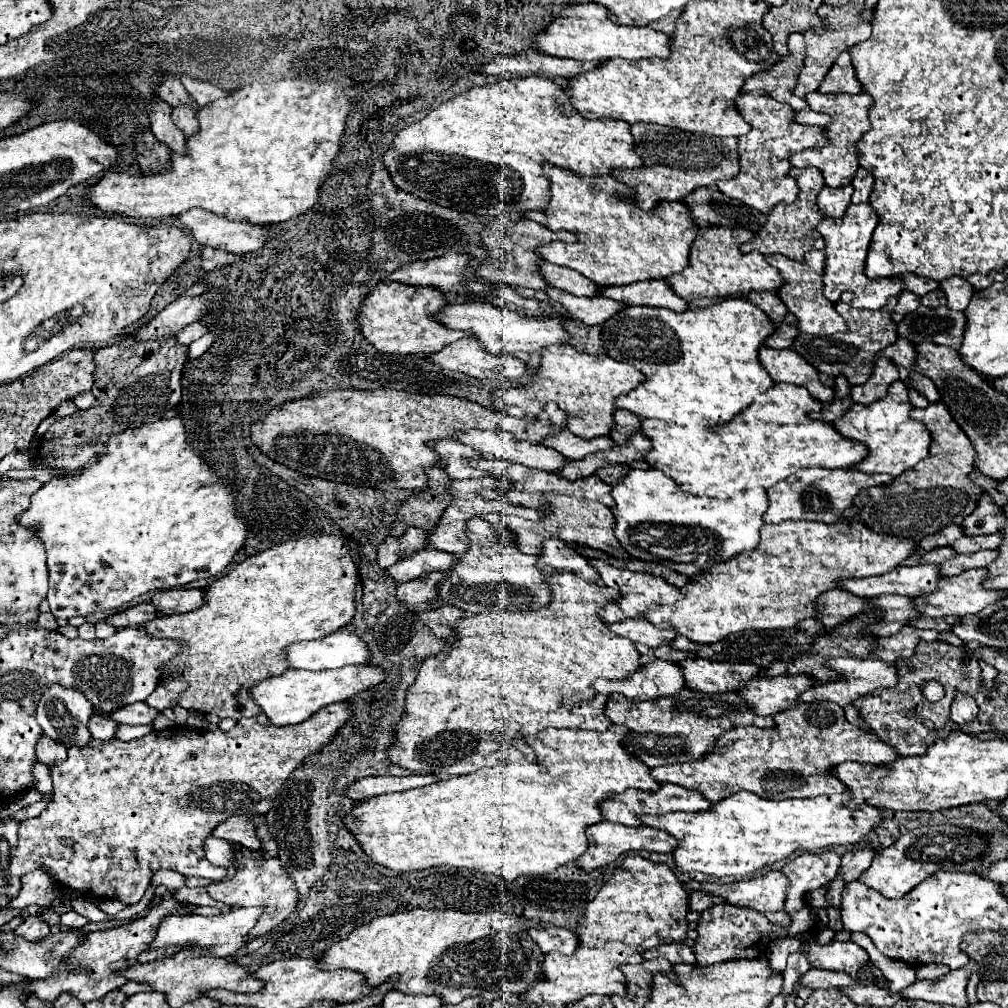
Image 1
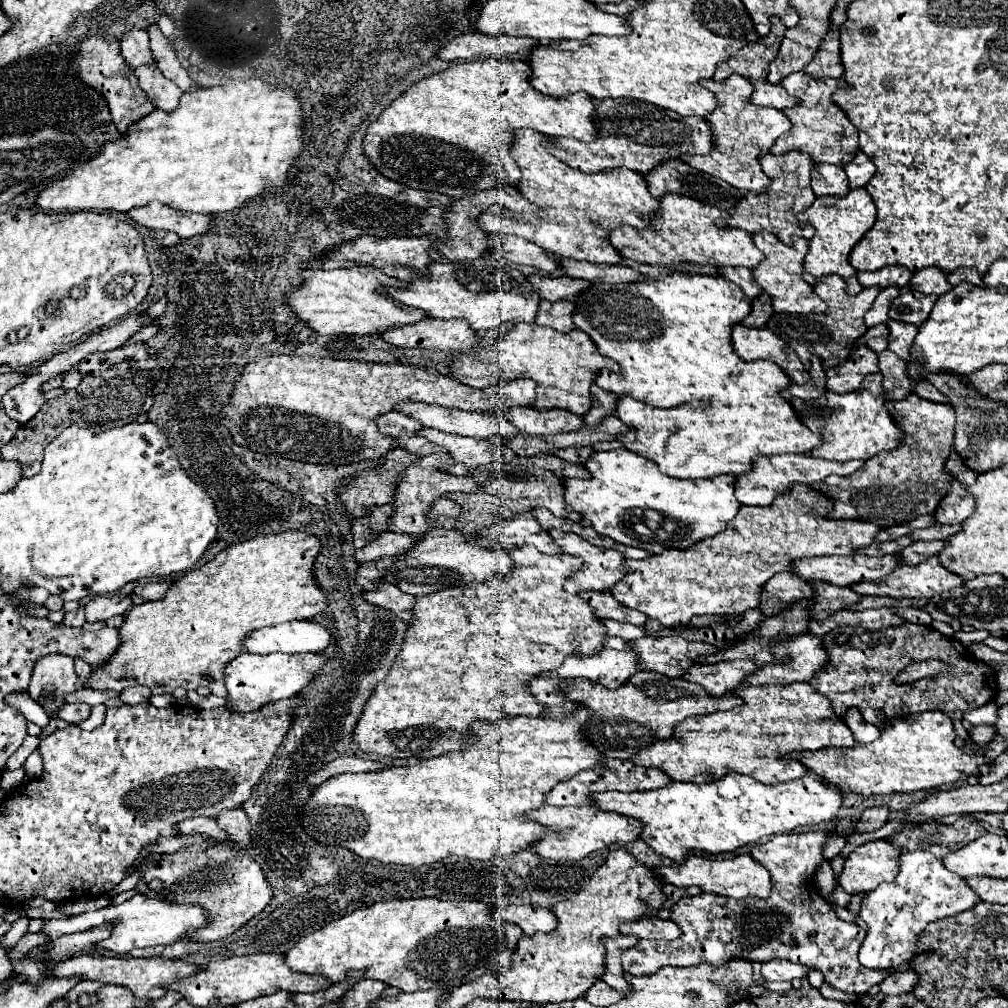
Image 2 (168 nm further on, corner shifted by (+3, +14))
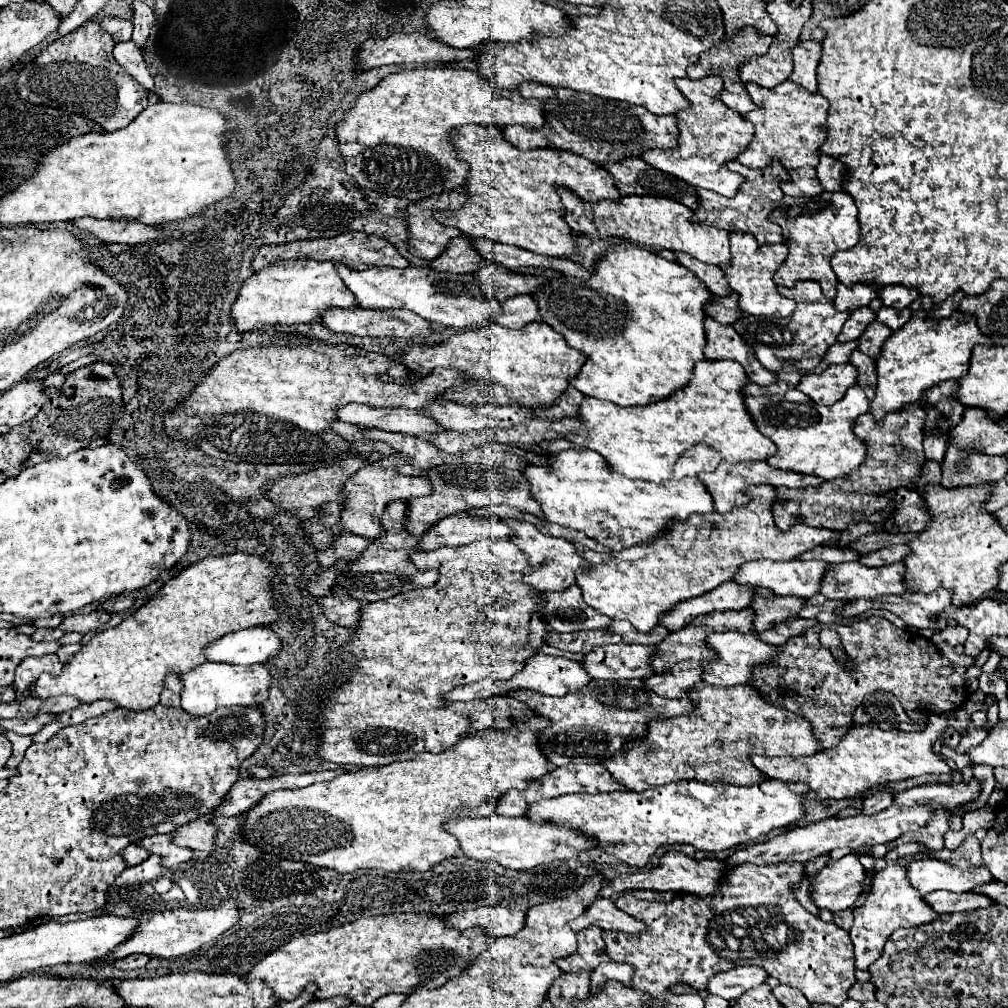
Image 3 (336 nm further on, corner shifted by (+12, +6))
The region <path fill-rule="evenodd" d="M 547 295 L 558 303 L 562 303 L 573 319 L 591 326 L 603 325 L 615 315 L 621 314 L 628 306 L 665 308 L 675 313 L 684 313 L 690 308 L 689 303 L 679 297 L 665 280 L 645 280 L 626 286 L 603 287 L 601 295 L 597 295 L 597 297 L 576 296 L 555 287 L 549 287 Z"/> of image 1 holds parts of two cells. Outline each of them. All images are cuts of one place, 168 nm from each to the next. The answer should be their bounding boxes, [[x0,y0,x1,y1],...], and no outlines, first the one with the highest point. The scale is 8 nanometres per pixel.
[[601,280,690,313],[547,287,629,326]]

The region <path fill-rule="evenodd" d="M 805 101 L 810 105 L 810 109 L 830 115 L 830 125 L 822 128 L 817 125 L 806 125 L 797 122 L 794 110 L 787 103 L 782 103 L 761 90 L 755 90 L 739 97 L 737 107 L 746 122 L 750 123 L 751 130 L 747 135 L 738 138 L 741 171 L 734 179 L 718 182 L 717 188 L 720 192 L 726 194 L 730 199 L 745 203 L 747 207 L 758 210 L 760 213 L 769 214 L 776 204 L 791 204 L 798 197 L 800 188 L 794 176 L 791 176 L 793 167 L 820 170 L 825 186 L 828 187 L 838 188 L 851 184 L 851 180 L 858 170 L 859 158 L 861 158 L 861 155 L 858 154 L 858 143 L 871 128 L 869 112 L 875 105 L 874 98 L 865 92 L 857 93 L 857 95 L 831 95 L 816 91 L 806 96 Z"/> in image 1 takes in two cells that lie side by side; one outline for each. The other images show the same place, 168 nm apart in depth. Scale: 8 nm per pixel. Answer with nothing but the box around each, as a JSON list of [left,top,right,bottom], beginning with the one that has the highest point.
[[717,90,829,214],[791,91,875,188]]

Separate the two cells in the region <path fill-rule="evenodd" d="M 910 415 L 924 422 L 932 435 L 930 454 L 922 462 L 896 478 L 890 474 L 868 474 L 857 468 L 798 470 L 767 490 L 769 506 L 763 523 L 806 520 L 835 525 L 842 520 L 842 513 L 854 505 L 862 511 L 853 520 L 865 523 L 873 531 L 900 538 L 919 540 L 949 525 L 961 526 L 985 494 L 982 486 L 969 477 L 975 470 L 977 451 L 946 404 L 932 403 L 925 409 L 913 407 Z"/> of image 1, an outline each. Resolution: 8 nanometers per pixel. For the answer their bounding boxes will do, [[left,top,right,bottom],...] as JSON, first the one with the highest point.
[[852,403,985,540],[763,468,895,525]]

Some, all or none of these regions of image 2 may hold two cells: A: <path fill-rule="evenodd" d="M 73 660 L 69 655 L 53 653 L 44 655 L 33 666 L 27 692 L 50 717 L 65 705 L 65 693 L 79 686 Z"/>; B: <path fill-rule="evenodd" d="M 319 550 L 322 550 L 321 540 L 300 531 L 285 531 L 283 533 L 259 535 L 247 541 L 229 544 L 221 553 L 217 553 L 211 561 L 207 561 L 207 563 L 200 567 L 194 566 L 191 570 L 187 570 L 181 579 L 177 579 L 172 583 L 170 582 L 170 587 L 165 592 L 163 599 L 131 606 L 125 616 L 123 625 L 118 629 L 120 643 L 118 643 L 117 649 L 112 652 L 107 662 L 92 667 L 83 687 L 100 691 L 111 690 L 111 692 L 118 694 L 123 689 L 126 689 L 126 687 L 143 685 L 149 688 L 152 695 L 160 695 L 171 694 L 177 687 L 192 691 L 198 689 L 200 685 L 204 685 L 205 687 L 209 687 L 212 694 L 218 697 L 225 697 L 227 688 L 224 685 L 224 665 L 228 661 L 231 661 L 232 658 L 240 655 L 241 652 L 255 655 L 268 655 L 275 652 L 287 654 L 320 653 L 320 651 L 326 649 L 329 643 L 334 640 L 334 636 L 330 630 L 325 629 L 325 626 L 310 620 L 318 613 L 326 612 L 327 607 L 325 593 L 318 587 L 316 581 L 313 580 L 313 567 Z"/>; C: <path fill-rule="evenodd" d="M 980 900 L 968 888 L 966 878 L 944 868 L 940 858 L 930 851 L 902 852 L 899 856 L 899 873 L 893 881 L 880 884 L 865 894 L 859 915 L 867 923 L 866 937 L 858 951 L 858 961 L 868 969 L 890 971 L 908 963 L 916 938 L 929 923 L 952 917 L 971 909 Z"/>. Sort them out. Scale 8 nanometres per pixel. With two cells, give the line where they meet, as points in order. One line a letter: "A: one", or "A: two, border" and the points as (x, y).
A: one
B: two, border (309, 620), (296, 619), (254, 628), (240, 642), (244, 651)
C: one

